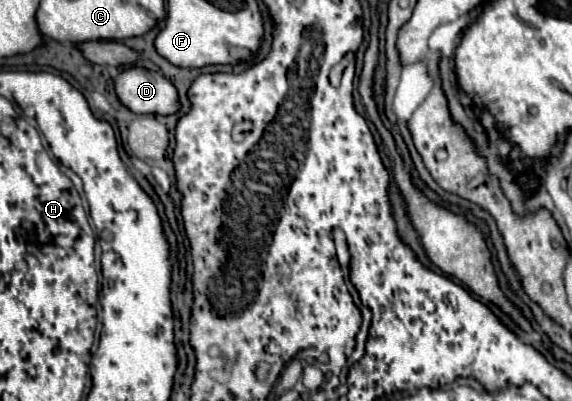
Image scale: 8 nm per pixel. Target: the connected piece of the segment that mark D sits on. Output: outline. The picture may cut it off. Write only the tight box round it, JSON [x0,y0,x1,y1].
[112,67,180,115]

